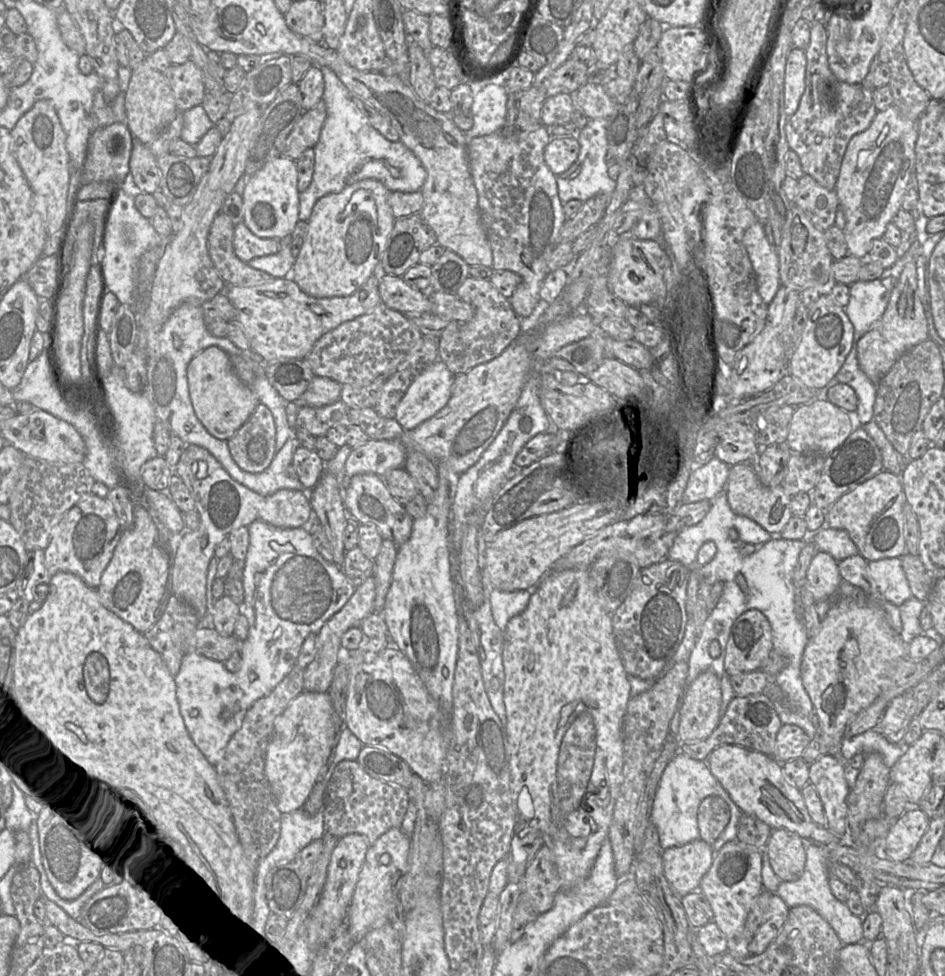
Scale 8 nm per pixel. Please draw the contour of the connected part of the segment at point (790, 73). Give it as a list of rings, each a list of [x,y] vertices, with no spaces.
[[[793,47],[787,57],[784,78],[784,106],[788,117],[797,111],[805,91],[806,65],[805,50]]]

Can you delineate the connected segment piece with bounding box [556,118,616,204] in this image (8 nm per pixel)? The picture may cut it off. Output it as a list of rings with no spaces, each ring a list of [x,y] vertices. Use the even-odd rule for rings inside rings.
[[[589,119],[586,127],[580,130],[578,141],[580,152],[571,167],[556,176],[558,195],[562,204],[569,200],[580,200],[583,203],[598,193],[612,194],[616,188],[616,181],[608,175],[605,160],[607,154],[607,119]]]

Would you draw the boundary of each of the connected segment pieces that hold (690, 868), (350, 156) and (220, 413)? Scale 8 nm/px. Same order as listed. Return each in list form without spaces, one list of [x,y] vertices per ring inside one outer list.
[[[701,839],[662,850],[664,876],[674,893],[681,898],[698,890],[714,856],[713,847]]]
[[[322,66],[320,70],[324,78],[323,101],[326,106],[327,117],[319,140],[314,147],[315,167],[312,181],[309,187],[299,194],[299,220],[308,221],[310,219],[318,199],[328,194],[339,193],[347,186],[365,179],[376,179],[391,192],[412,193],[421,191],[427,172],[420,160],[401,141],[391,142],[387,140],[369,123],[367,117],[353,102],[349,90],[330,68]]]
[[[217,346],[199,352],[187,367],[191,402],[197,418],[217,439],[228,441],[259,404],[257,395],[235,374],[230,355]]]

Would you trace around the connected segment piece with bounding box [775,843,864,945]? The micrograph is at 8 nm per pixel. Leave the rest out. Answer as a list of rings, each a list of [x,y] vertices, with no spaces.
[[[807,843],[804,872],[796,881],[781,881],[775,894],[790,909],[802,905],[813,908],[832,927],[843,945],[862,942],[864,941],[862,918],[853,915],[847,905],[838,901],[833,895],[829,885],[829,863],[826,846]]]

